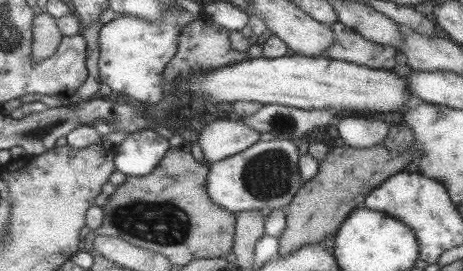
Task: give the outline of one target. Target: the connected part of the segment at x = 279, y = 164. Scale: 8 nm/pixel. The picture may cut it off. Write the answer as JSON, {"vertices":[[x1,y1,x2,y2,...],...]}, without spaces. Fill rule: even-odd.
{"vertices":[[276,137,270,141,259,140,245,151,212,162,207,175,209,198,218,207,234,213,262,210,264,207,286,210,303,184,299,158,299,150,293,140]]}

